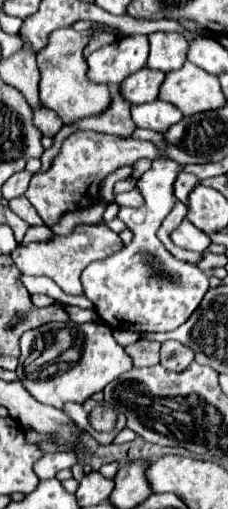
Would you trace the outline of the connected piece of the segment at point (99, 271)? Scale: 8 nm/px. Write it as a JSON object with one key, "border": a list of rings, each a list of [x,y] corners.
{"border":[[[158,159],[152,163],[150,171],[146,171],[142,181],[138,181],[146,203],[138,209],[118,205],[118,217],[134,233],[132,243],[112,257],[94,261],[82,271],[86,297],[94,303],[100,319],[106,321],[112,329],[138,333],[172,331],[194,313],[204,293],[208,291],[208,275],[192,263],[174,259],[156,235],[156,229],[176,203],[174,181],[178,171],[178,163],[170,163],[168,159]]]}

